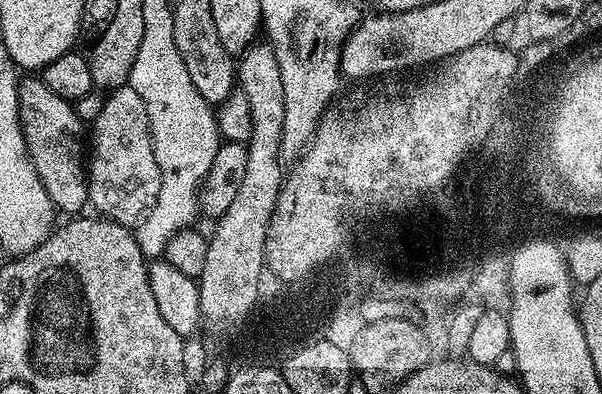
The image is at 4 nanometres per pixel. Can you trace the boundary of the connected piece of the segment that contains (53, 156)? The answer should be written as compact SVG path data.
M41 78L24 79L19 85L19 121L23 127L23 137L27 143L27 153L49 194L60 213L79 214L83 207L87 208L88 188L85 179L85 125L82 118L76 114L72 101L61 98L45 86Z

